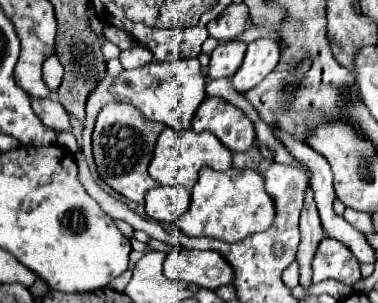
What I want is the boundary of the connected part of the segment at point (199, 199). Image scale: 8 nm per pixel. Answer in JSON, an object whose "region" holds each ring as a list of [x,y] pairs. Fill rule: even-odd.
{"region":[[[203,167],[191,191],[189,209],[175,221],[175,225],[189,237],[209,237],[225,243],[237,243],[247,235],[267,231],[275,217],[275,201],[265,191],[265,179],[255,169],[227,169],[213,171]]]}

